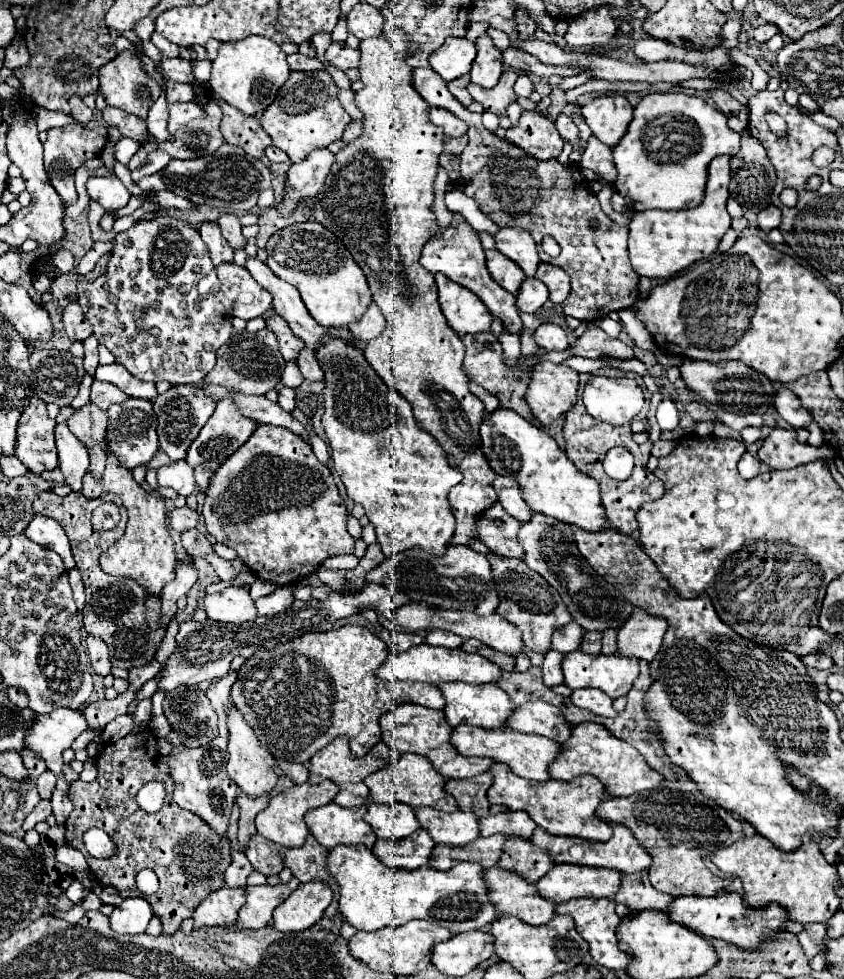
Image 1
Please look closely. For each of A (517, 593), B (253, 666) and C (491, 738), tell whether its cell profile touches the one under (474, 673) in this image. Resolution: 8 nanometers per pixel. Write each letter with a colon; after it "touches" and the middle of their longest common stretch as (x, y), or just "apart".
A: apart
B: touches (398, 680)
C: apart

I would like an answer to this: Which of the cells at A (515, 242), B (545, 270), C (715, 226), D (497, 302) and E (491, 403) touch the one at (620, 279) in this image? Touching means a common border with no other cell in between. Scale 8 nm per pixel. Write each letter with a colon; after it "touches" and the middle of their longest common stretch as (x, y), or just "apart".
A: touches (530, 235)
B: touches (565, 272)
C: touches (628, 253)
D: apart
E: apart

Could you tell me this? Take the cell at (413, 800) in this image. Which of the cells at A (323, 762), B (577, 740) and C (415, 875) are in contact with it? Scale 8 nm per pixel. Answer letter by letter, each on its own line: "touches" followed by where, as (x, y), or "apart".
A: touches (370, 774)
B: apart
C: apart

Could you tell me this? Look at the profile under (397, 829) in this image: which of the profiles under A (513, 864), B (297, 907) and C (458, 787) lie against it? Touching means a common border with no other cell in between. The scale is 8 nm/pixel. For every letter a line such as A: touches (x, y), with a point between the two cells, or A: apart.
A: apart
B: apart
C: apart

